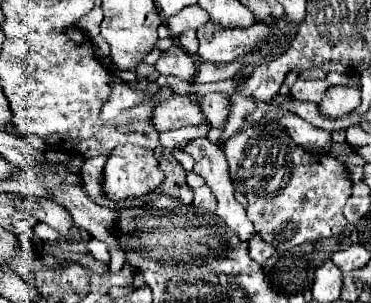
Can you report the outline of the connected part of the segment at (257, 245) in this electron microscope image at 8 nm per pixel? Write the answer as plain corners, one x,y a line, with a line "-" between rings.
255,234
255,236
251,238
251,242
249,242
249,256
251,256
255,262
263,264
265,260
271,258
271,254
273,254
273,248
267,246
267,244
259,238
259,234

